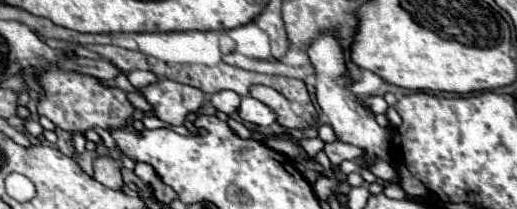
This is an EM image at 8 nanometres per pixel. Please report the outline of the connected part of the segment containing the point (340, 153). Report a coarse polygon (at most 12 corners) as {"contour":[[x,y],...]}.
{"contour":[[344,142],[326,144],[332,164],[364,158],[364,150]]}

